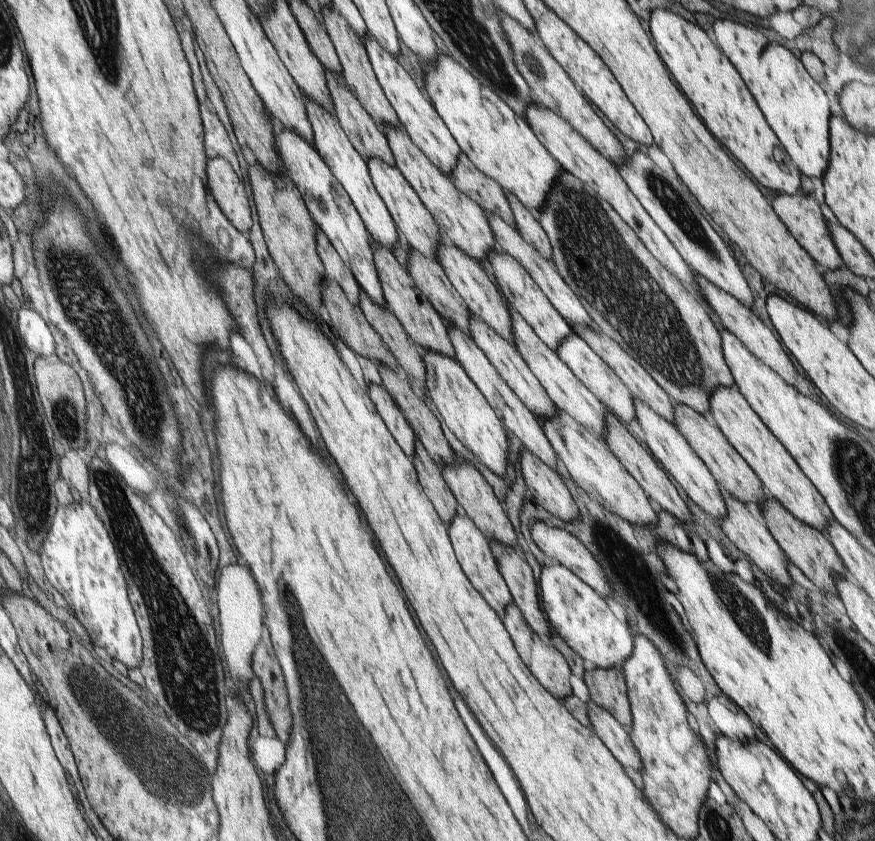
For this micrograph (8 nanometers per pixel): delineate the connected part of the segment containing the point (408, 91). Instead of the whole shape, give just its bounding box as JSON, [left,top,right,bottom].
[366,33,460,179]

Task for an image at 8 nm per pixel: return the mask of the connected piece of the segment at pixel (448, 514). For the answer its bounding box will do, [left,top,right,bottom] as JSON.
[415,440,457,526]

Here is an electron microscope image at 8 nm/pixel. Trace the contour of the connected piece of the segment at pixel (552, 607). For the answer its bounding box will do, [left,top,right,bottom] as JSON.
[541,562,634,668]

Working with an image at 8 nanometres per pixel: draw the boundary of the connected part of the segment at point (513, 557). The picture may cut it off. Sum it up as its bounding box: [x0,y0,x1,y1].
[490,540,550,637]

